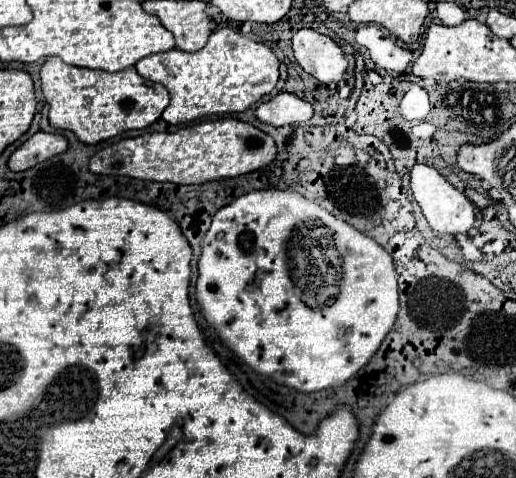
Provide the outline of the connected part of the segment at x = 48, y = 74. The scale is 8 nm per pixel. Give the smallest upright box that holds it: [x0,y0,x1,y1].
[40,57,168,145]

